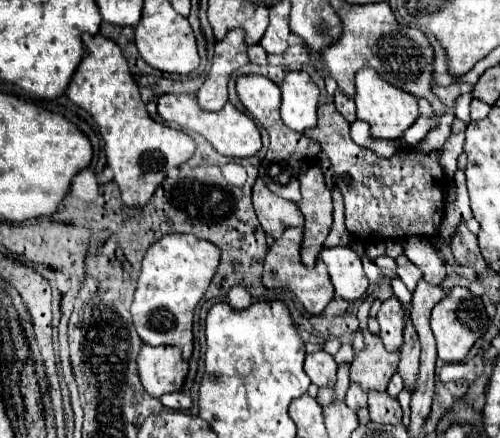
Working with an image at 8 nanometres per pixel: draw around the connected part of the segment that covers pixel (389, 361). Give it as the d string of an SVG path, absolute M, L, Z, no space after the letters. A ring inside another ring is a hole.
M373 295L364 299L356 311L366 347L352 361L350 381L358 381L364 391L386 391L386 385L398 367L398 351L386 351L382 339L368 330L369 311L374 300Z

